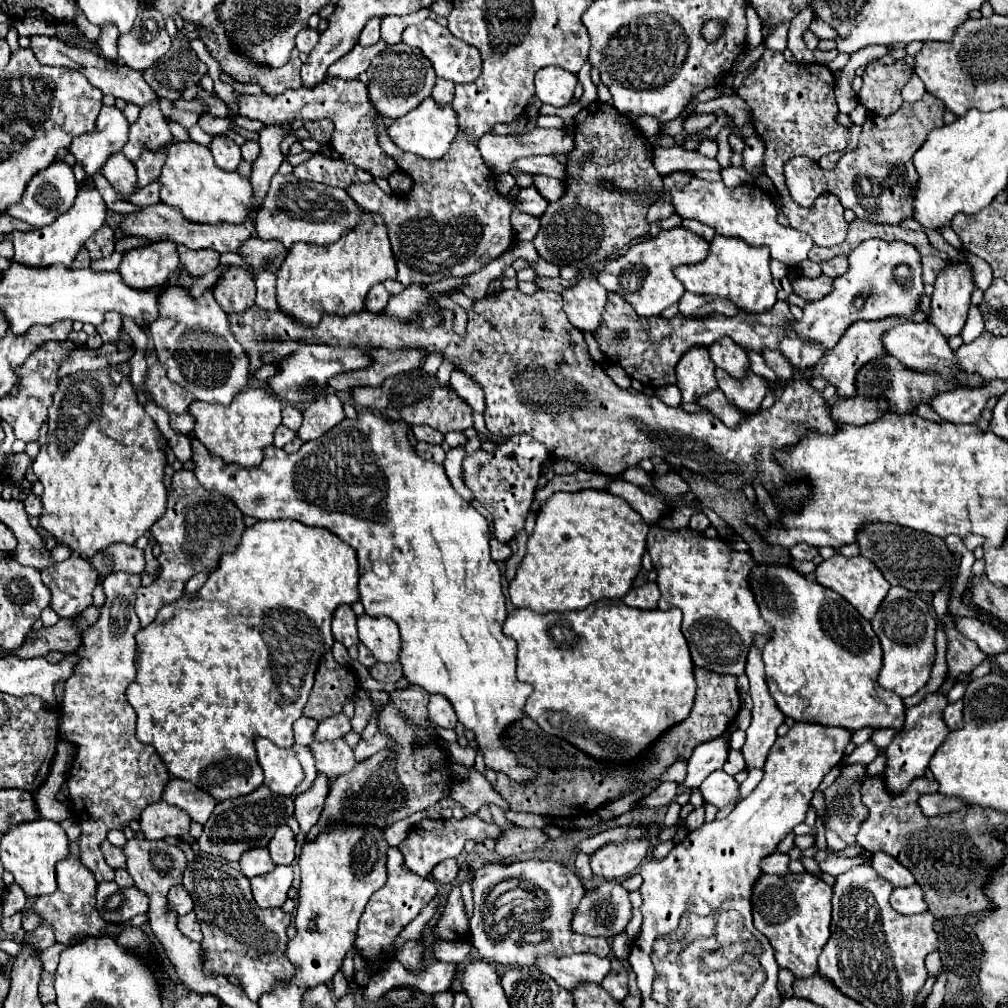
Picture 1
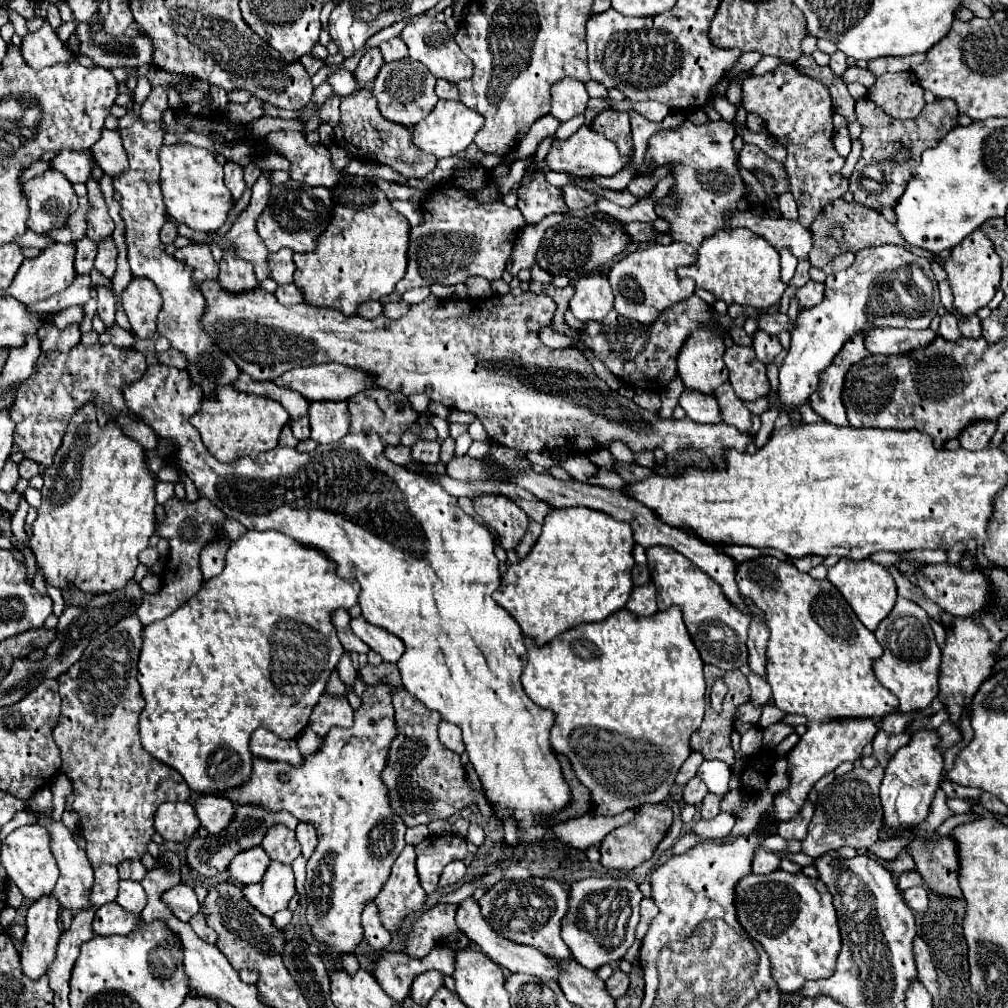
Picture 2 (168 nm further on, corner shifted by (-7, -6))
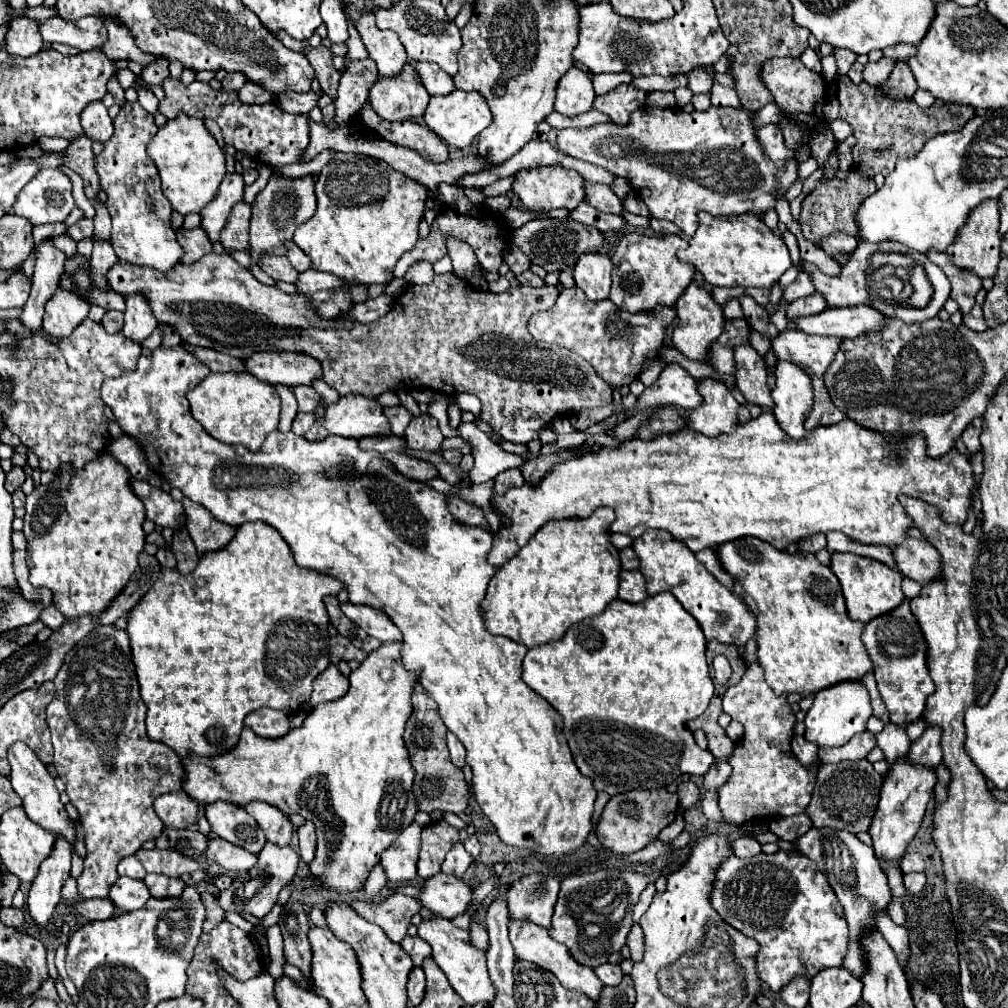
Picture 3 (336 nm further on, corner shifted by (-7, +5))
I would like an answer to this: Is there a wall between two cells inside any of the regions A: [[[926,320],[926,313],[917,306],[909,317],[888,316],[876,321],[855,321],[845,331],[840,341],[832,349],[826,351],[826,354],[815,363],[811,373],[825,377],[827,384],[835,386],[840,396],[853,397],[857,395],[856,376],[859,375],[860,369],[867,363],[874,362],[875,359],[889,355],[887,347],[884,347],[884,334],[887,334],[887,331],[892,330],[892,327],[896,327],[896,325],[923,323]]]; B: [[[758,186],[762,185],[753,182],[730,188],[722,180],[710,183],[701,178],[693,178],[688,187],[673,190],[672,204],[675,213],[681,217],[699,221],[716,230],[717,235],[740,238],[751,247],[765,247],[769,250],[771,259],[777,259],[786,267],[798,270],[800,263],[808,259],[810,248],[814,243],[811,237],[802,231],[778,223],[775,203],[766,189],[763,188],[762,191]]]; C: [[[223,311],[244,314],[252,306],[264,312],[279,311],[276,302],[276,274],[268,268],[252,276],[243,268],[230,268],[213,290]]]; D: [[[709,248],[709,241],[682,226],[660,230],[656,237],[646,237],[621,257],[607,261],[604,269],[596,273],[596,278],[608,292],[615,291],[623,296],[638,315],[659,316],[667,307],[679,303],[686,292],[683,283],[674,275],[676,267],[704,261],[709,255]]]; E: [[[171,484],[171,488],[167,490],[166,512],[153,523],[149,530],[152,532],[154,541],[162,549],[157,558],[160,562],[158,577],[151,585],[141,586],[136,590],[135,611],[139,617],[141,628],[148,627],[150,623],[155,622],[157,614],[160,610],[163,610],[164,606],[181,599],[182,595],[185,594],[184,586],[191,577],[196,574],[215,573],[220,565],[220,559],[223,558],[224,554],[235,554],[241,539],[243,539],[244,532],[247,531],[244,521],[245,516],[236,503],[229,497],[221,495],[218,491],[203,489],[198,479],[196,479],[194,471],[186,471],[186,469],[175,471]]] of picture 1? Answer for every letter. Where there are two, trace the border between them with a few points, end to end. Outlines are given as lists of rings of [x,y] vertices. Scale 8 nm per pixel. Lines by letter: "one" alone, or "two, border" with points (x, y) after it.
A: one
B: one
C: two, border (255, 276), (255, 291), (255, 305)
D: one
E: one

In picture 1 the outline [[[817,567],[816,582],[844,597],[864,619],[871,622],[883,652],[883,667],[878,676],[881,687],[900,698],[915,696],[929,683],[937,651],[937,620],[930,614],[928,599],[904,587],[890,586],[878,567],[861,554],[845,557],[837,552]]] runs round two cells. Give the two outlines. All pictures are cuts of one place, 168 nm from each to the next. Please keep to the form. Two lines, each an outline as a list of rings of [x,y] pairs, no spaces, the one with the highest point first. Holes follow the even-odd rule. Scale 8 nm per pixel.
[[[837,552],[830,559],[823,560],[817,567],[815,570],[816,582],[844,597],[864,619],[872,622],[874,614],[878,611],[883,599],[886,598],[888,590],[891,588],[890,583],[886,581],[878,567],[861,554],[855,557],[845,557],[840,552]]]
[[[891,586],[874,614],[871,626],[883,652],[883,667],[878,683],[900,698],[915,696],[929,683],[937,651],[937,620],[930,614],[928,599],[921,598],[904,587]]]

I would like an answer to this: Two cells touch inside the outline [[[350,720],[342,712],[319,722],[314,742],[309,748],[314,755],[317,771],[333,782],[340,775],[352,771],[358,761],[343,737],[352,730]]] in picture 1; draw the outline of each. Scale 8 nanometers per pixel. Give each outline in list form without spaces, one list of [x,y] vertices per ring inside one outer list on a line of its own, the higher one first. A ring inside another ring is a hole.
[[[342,712],[324,719],[324,722],[319,722],[318,728],[314,733],[314,741],[331,742],[336,739],[342,739],[348,732],[352,730],[350,720]]]
[[[343,738],[331,742],[314,741],[309,748],[314,755],[317,771],[326,775],[329,782],[349,773],[359,763],[354,756],[353,748]]]

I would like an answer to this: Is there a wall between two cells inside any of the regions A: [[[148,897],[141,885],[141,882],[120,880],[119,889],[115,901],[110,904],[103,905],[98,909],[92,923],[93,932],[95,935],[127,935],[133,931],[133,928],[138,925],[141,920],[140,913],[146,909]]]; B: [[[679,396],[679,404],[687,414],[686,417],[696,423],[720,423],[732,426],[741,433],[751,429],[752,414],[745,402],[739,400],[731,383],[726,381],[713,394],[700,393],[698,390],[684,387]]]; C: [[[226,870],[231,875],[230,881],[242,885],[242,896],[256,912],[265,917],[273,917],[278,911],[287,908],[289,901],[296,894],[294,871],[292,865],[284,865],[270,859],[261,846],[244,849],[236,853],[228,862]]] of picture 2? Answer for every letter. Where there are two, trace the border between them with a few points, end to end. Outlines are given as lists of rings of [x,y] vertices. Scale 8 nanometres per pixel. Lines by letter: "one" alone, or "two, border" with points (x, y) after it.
A: two, border (115, 900), (122, 908), (139, 916)
B: two, border (712, 394), (718, 405), (720, 421)
C: two, border (271, 859), (259, 880), (242, 886)

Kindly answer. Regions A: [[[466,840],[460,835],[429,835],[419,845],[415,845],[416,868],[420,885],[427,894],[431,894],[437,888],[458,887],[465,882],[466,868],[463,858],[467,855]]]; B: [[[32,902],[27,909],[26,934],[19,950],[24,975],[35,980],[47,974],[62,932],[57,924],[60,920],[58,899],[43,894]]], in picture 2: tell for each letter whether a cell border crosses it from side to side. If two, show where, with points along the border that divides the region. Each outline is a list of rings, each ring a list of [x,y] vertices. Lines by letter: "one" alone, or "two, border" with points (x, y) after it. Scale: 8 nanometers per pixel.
A: two, border (461, 860), (451, 860), (442, 869), (437, 881), (438, 886)
B: one

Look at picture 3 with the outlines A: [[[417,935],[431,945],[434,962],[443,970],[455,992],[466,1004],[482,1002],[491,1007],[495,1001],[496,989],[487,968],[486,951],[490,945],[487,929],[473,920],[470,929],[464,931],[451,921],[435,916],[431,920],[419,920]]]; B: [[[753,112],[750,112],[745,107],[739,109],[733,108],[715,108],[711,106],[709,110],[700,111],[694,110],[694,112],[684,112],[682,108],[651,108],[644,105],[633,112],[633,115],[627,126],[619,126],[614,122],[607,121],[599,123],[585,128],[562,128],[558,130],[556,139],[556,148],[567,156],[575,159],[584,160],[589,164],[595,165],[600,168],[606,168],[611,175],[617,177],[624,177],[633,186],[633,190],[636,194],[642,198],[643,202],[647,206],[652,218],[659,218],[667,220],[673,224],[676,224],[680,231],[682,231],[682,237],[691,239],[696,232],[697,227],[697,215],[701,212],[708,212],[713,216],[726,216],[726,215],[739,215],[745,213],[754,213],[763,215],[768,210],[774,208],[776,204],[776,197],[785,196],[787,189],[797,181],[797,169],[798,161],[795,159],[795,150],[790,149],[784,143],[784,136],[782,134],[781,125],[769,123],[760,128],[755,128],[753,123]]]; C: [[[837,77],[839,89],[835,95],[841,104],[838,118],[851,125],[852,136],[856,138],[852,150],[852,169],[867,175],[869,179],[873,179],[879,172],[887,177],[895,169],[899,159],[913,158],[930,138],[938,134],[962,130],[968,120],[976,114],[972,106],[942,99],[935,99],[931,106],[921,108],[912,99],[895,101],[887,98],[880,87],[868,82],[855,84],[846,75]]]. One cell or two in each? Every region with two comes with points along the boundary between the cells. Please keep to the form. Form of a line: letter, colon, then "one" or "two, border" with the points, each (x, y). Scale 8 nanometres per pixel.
A: two, border (468, 931), (470, 942), (478, 949), (485, 951)
B: two, border (756, 128), (755, 138), (762, 151), (776, 166), (781, 170), (791, 159), (795, 160)
C: one

